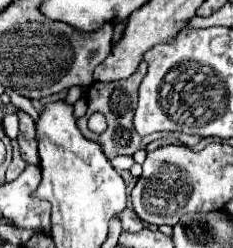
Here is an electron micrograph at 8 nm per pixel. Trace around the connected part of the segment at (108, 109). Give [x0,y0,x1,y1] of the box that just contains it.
[77,61,169,159]

